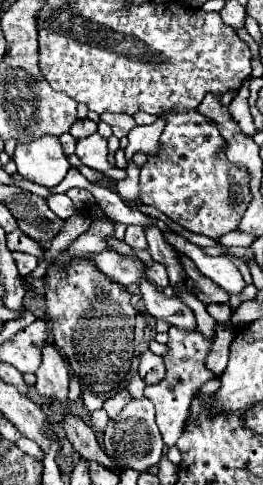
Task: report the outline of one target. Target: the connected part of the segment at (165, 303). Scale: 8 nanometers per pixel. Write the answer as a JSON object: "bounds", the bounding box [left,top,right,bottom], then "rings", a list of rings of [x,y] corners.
{"bounds":[137,272,197,330],"rings":[[[145,272],[137,280],[137,284],[139,284],[141,296],[143,296],[145,308],[151,316],[161,318],[161,320],[169,322],[171,326],[177,326],[183,330],[193,330],[197,326],[193,310],[187,304],[183,304],[179,298],[167,298],[165,294],[161,294],[161,290],[149,282]]]}

